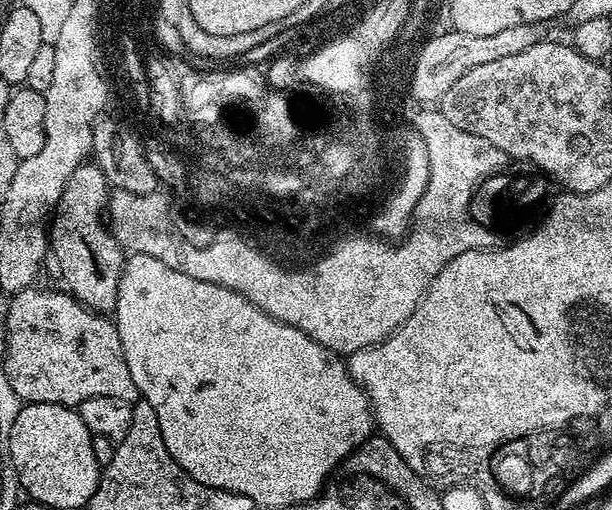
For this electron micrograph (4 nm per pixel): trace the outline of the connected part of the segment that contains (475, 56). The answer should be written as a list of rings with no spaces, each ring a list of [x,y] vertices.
[[[522,24],[521,26],[511,26],[507,30],[501,30],[498,34],[475,35],[458,32],[455,29],[447,33],[446,36],[440,38],[434,43],[428,43],[427,48],[423,51],[423,56],[419,60],[417,66],[417,74],[415,74],[415,92],[417,94],[413,98],[414,101],[423,104],[424,102],[438,103],[442,100],[446,91],[461,78],[463,74],[467,74],[469,70],[473,70],[476,66],[481,66],[482,63],[497,62],[500,58],[507,58],[510,55],[519,54],[523,50],[527,50],[529,46],[533,46],[542,39],[543,34],[540,33],[540,27],[535,24]]]

